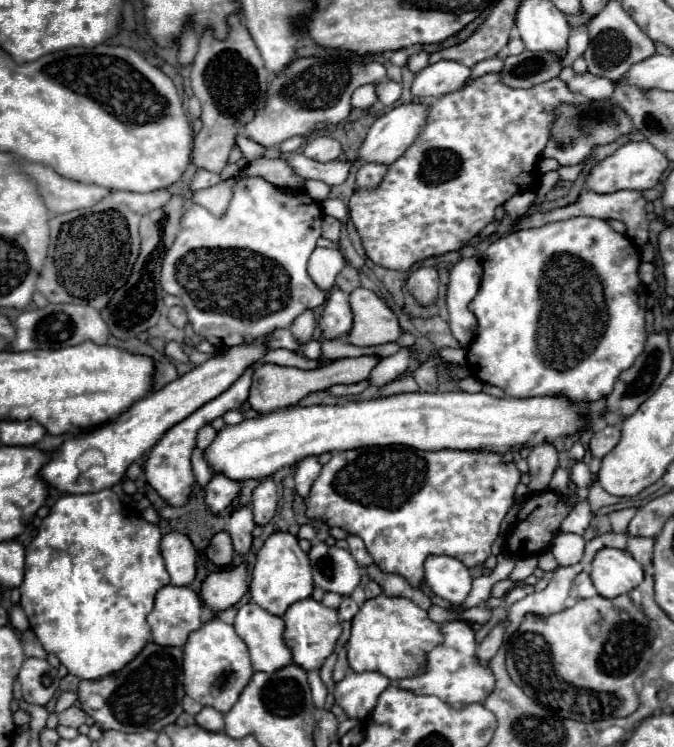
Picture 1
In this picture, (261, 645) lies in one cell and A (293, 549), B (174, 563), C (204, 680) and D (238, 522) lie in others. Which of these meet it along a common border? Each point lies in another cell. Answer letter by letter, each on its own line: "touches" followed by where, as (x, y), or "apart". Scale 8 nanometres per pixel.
A: touches (265, 609)
B: apart
C: touches (245, 645)
D: apart

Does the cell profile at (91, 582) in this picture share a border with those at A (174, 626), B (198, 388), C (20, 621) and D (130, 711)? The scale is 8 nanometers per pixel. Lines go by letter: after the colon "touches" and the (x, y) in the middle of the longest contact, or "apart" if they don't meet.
A: touches (152, 609)
B: touches (89, 492)
C: touches (25, 615)
D: touches (121, 668)

